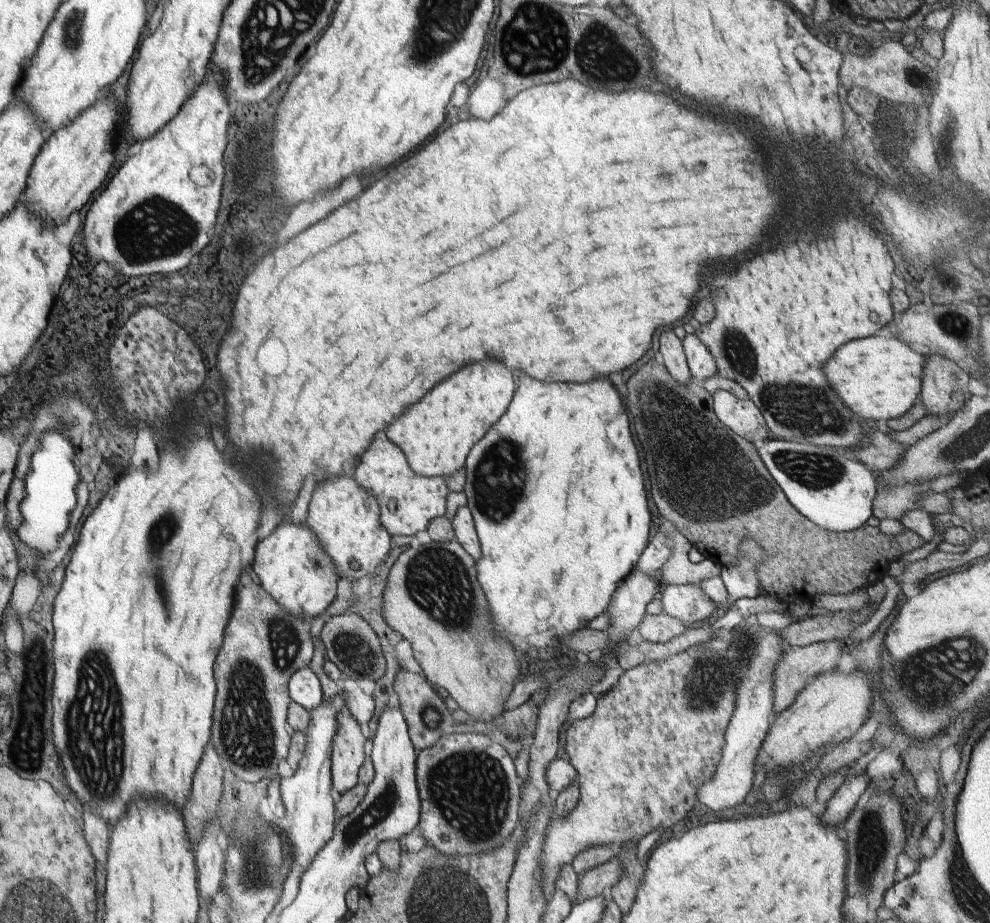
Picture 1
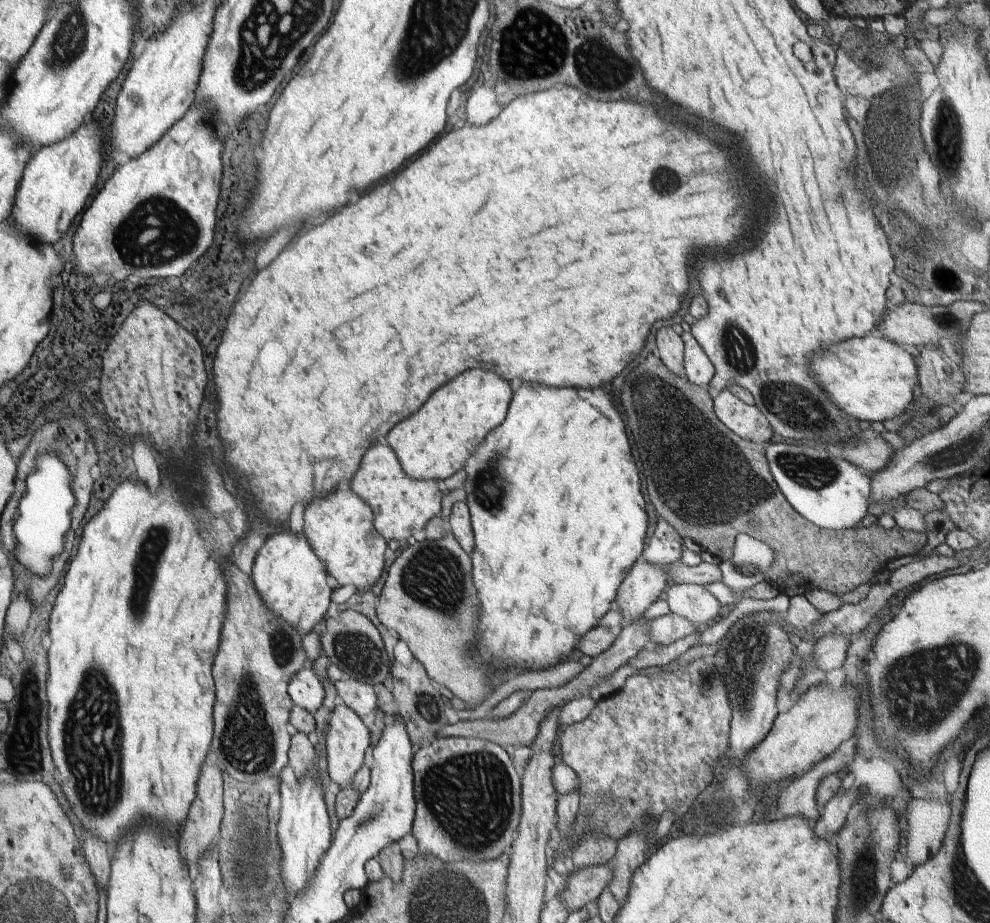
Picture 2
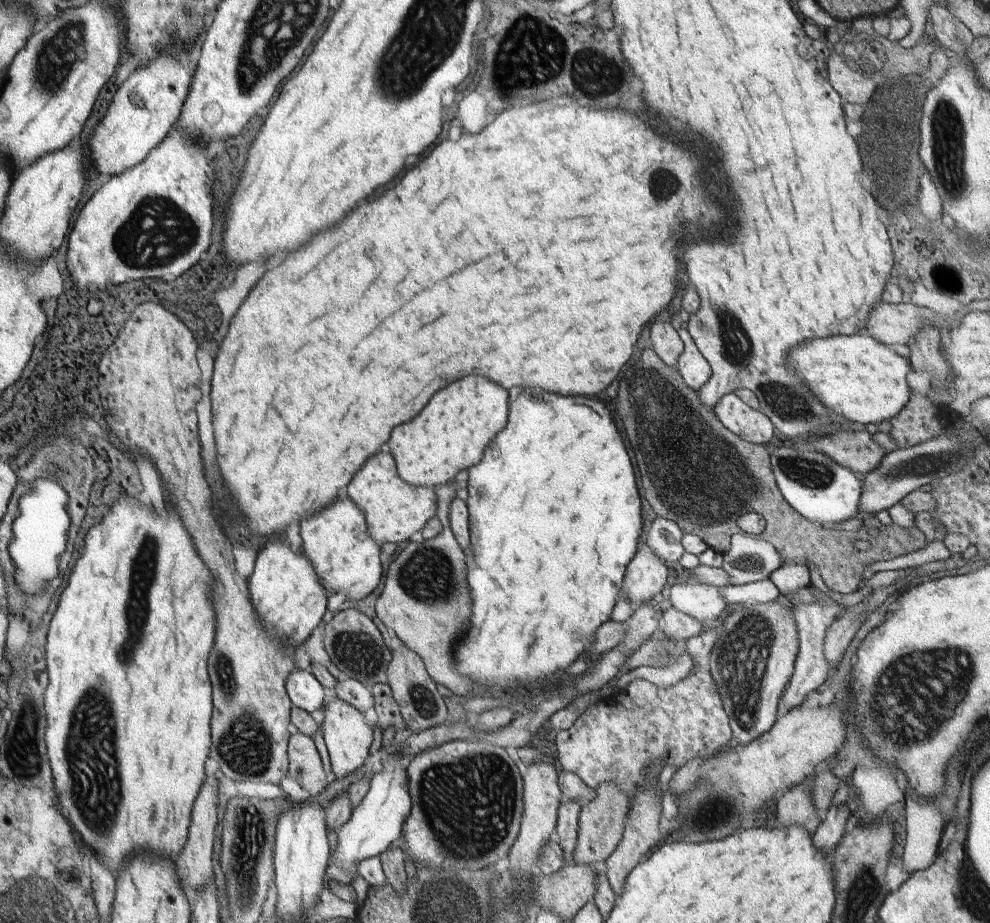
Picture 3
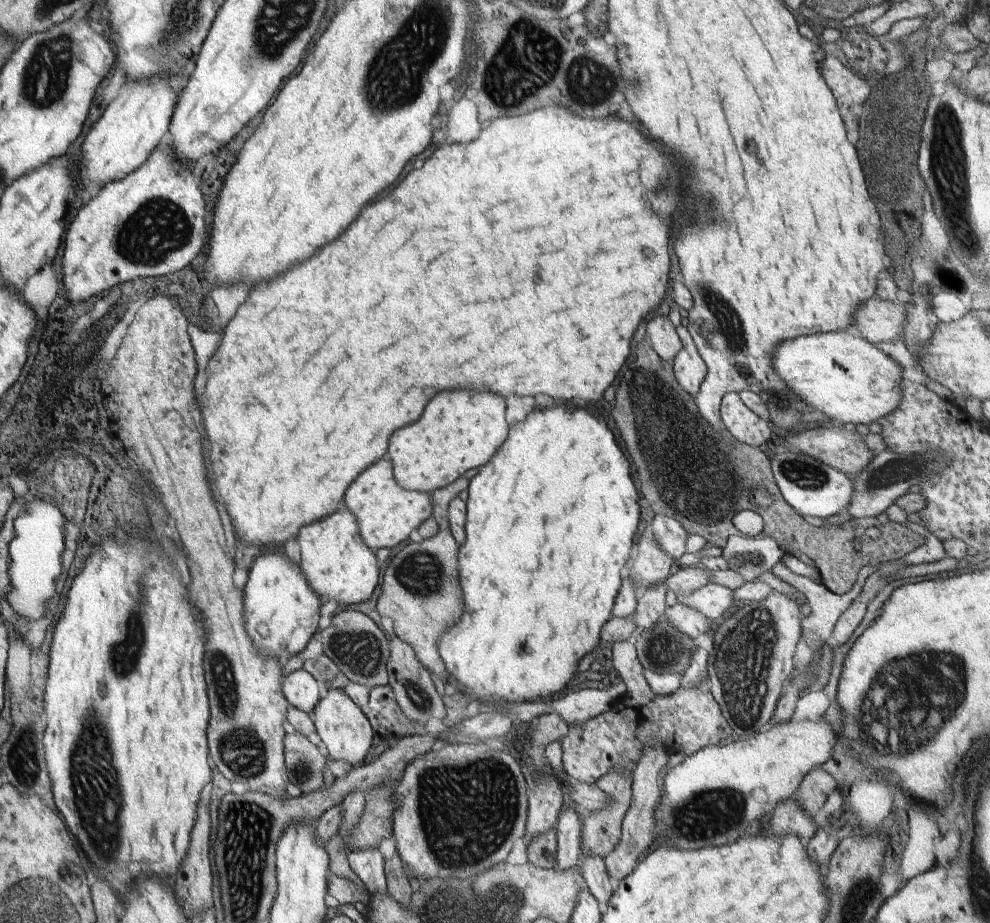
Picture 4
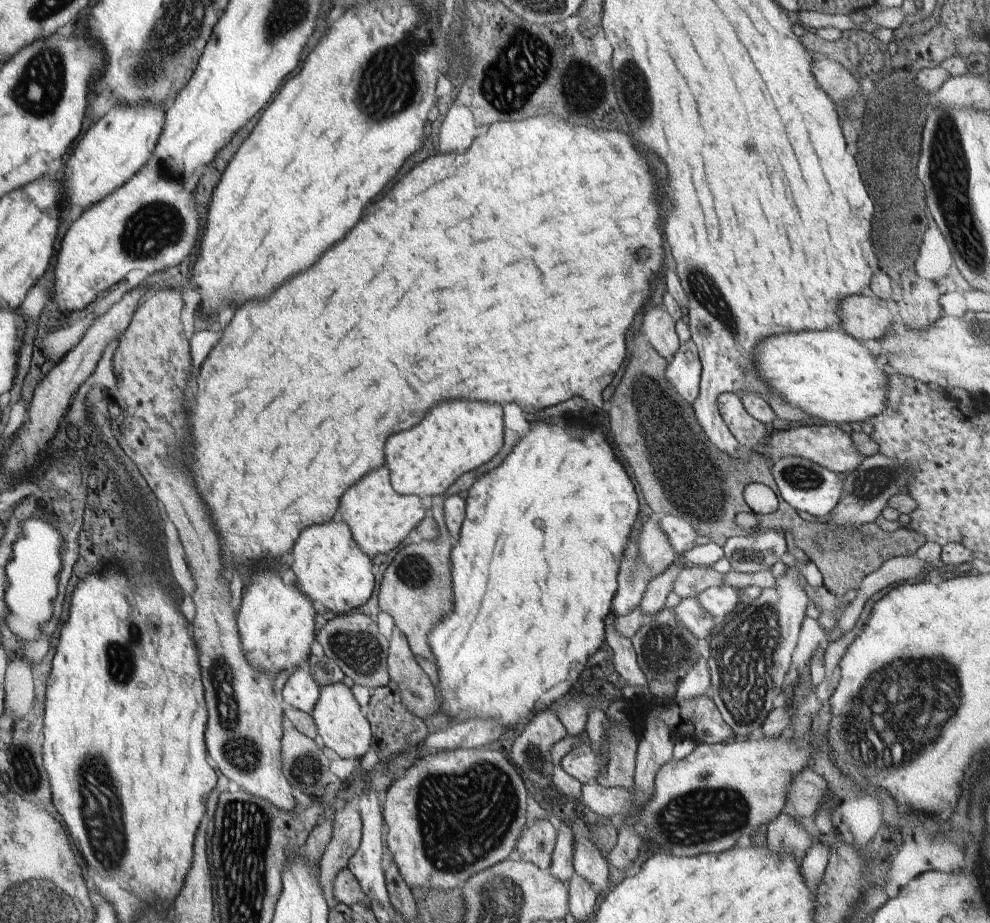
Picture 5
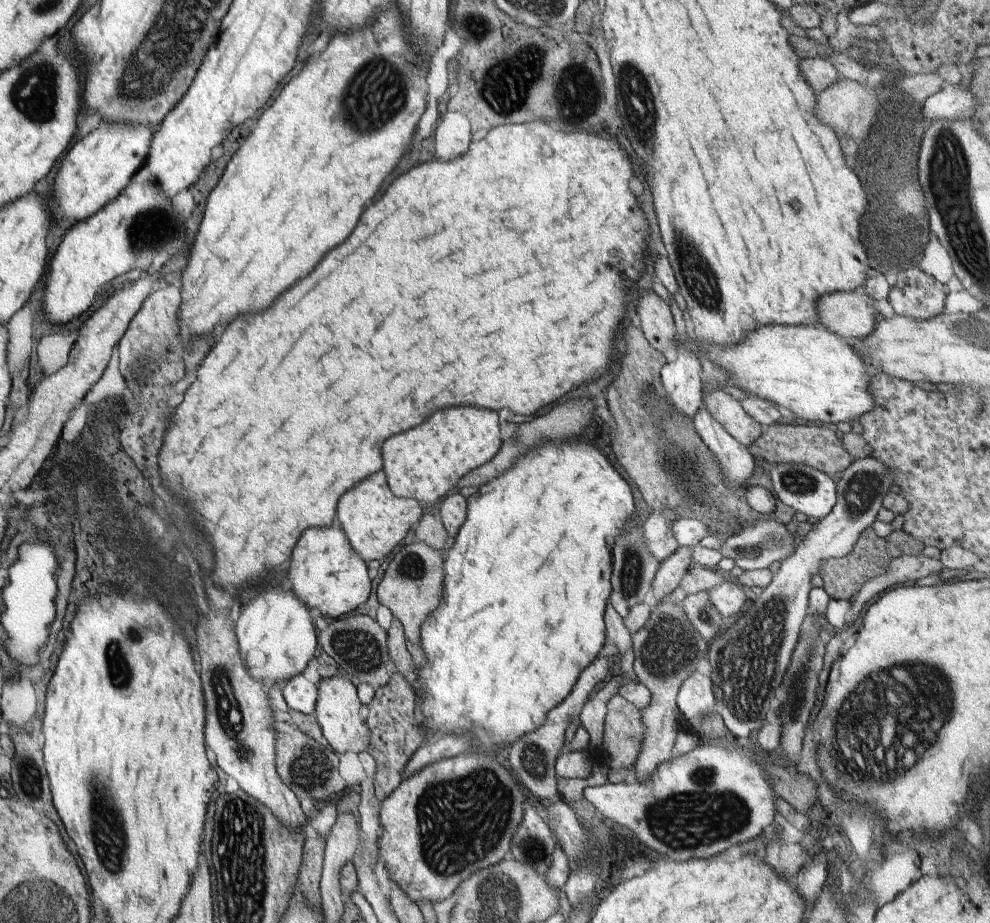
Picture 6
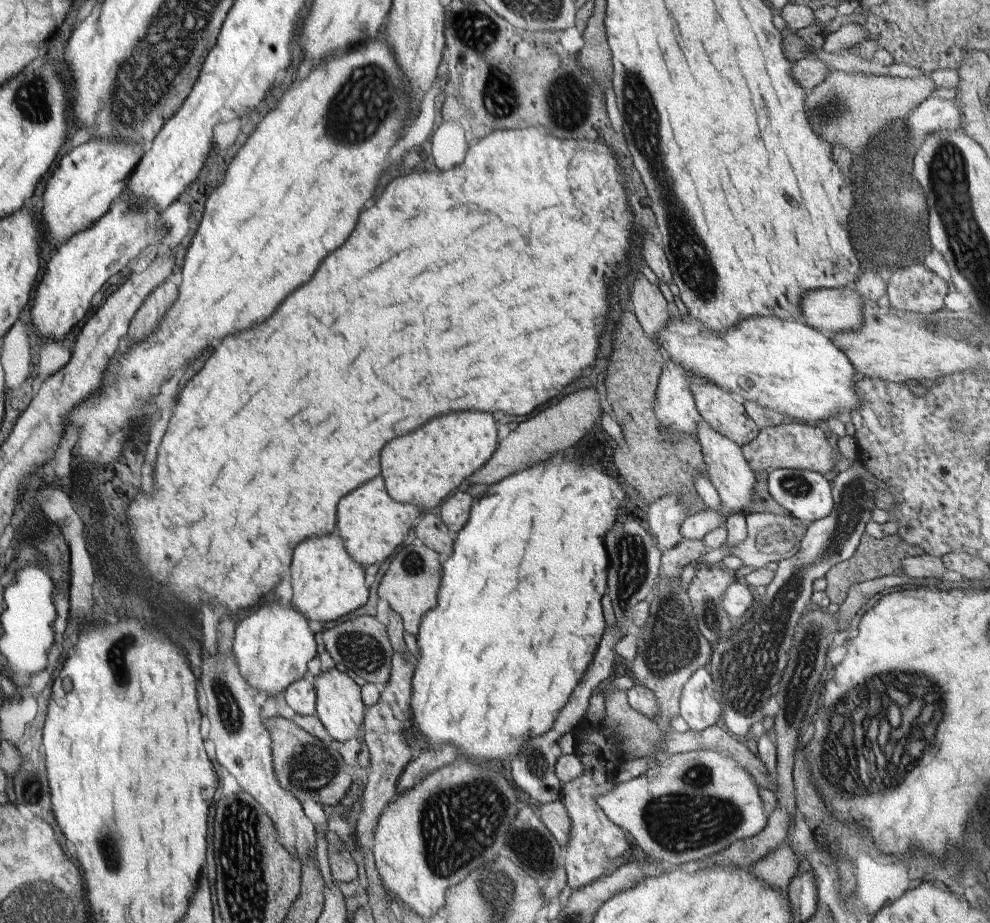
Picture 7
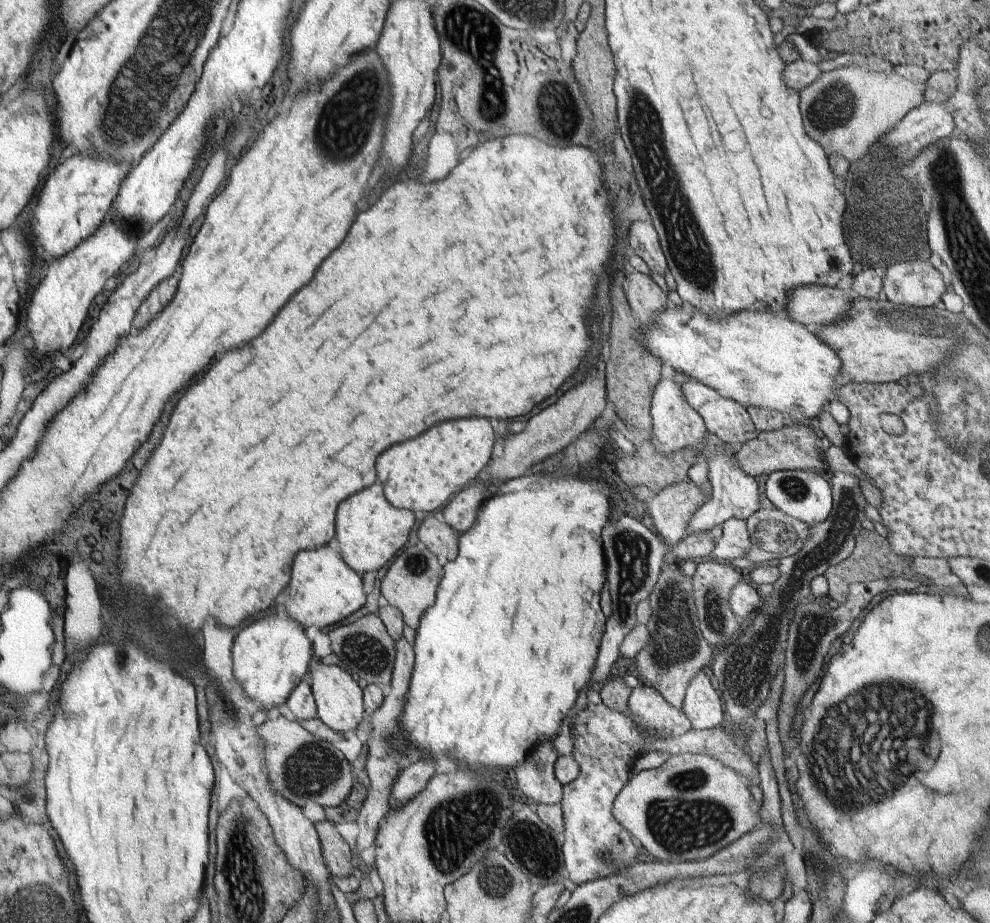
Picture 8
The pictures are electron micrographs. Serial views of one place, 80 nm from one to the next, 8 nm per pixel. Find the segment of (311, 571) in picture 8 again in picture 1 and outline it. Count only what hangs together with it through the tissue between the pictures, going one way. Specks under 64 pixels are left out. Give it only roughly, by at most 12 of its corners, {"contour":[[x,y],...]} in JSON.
{"contour":[[352,476],[315,487],[307,527],[340,578],[371,576],[392,548]]}

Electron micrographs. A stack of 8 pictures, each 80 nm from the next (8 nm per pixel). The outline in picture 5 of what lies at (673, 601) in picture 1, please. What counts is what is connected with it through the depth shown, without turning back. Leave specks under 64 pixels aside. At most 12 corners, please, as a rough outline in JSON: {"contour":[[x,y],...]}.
{"contour":[[726,584],[703,590],[701,605],[724,618],[742,602],[741,590]]}

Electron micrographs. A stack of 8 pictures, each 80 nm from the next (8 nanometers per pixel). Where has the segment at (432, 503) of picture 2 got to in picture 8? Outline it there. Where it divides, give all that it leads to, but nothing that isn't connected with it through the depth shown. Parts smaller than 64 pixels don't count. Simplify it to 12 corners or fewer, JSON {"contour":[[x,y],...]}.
{"contour":[[375,482],[340,504],[334,543],[362,576],[408,542],[414,513]]}

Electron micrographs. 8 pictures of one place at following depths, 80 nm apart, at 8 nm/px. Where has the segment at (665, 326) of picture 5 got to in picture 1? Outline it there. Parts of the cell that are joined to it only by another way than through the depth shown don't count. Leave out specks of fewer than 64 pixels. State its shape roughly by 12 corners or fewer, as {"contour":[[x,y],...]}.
{"contour":[[662,332],[658,358],[676,382],[692,382],[683,341]]}

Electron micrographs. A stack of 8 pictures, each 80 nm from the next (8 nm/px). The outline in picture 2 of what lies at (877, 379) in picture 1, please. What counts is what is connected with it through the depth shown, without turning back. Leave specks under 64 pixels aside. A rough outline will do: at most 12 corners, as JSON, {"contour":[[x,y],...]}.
{"contour":[[868,333],[808,368],[851,419],[884,423],[914,402],[915,359]]}

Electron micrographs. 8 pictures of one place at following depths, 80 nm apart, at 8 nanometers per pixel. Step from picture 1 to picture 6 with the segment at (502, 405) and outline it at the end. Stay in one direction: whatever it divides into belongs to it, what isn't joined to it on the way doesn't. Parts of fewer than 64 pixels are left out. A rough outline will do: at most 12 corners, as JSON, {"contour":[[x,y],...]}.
{"contour":[[460,406],[382,446],[394,496],[436,506],[503,443]]}

